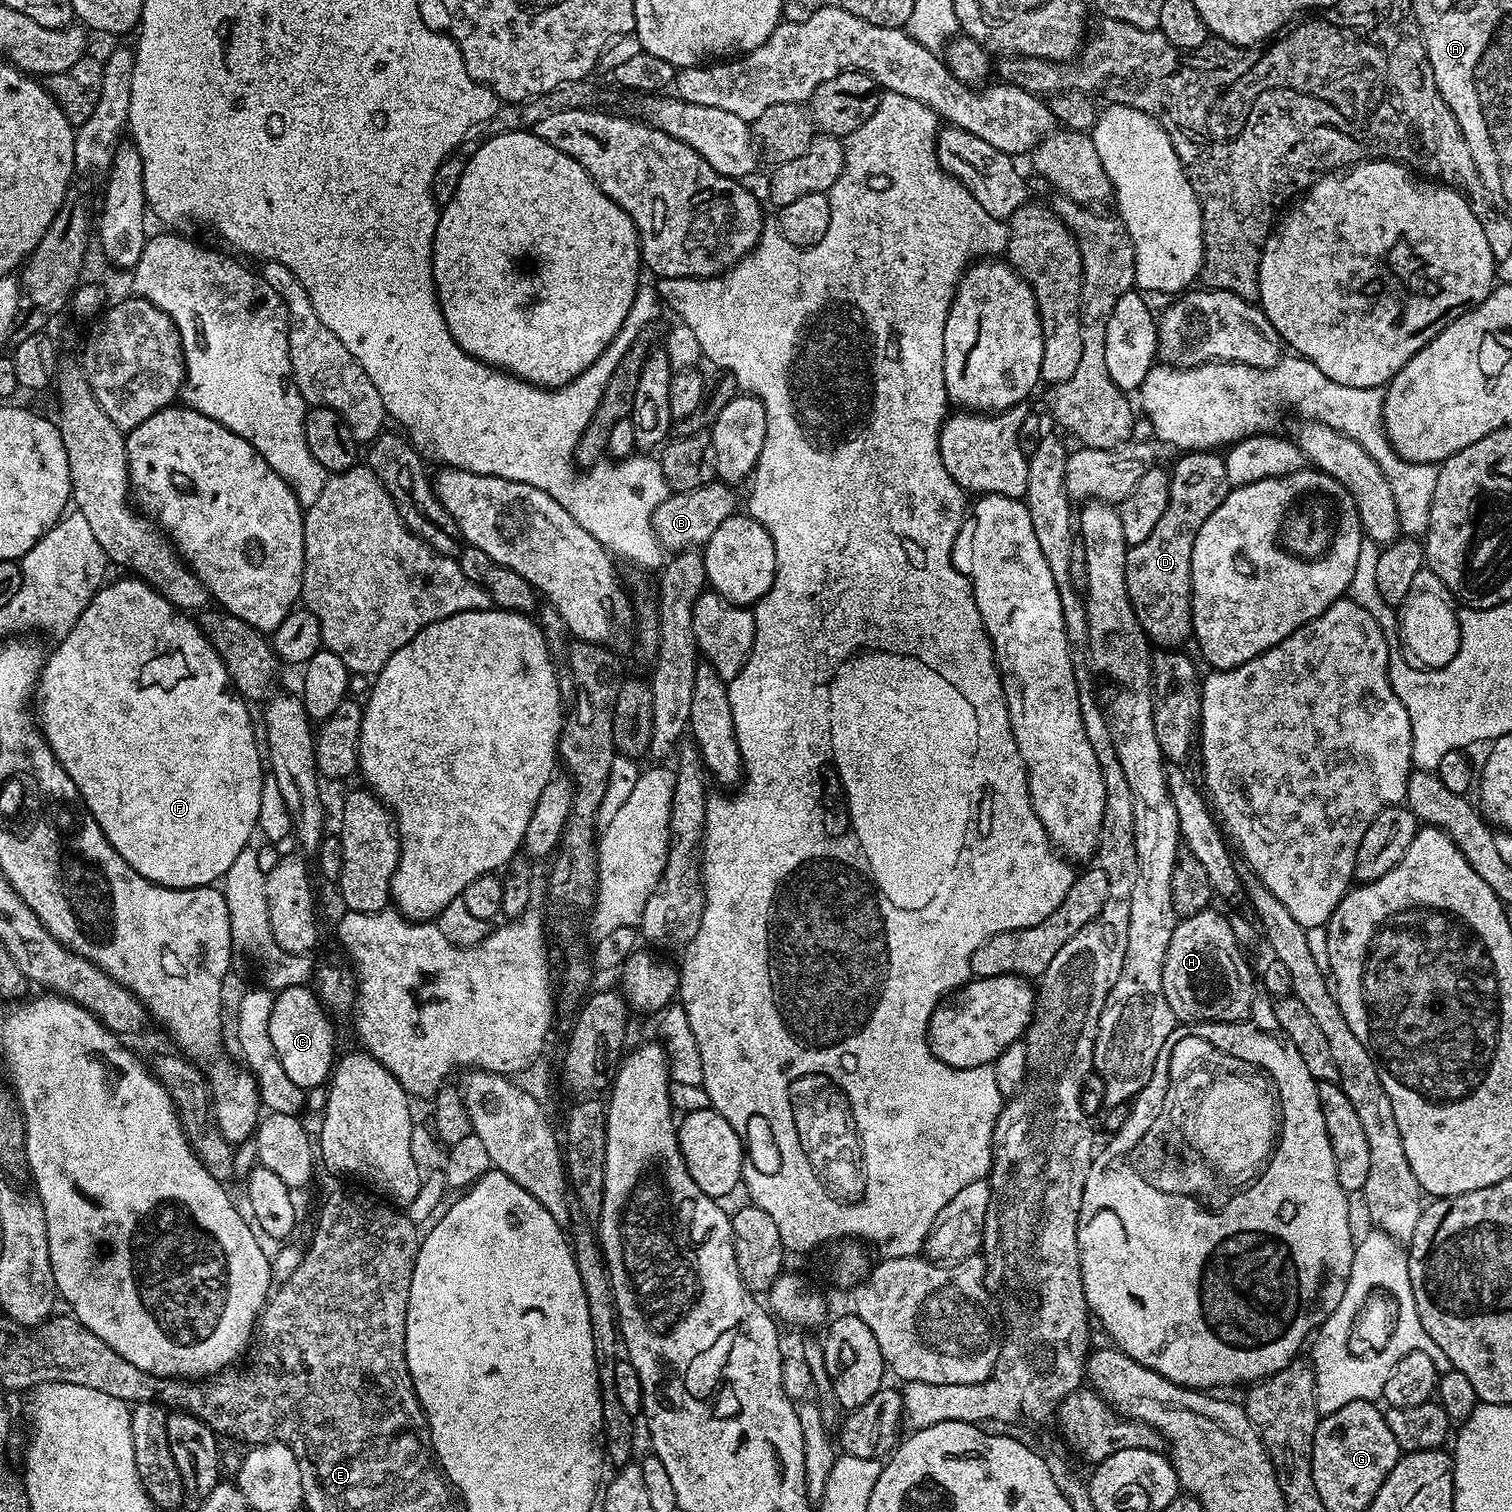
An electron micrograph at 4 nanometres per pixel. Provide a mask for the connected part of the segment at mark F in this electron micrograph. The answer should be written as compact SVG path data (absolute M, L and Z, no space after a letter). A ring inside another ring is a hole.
M128 579L132 580L105 583L92 599L92 603L86 606L86 610L82 610L78 622L74 622L74 630L70 630L70 634L66 634L66 638L53 647L56 649L49 654L48 660L46 656L34 689L34 712L36 704L38 727L66 774L70 774L80 797L84 799L88 813L98 822L102 834L106 834L110 846L118 850L121 858L134 871L163 888L212 886L221 878L227 877L230 866L241 859L239 856L243 854L248 839L252 832L254 836L258 828L258 806L262 802L262 786L266 775L262 767L262 748L261 745L260 748L256 745L258 732L257 729L256 732L252 729L249 705L234 691L226 674L226 666L222 666L222 658L200 631L199 623L166 602L166 598L162 598L156 589L143 580Z

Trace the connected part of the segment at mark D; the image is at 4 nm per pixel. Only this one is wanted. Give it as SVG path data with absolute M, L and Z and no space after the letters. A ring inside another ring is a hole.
M1192 450L1170 468L1170 498L1166 514L1158 518L1150 538L1129 547L1126 590L1134 614L1149 641L1160 650L1180 650L1192 636L1192 551L1202 522L1222 506L1230 485L1223 455L1212 450Z

